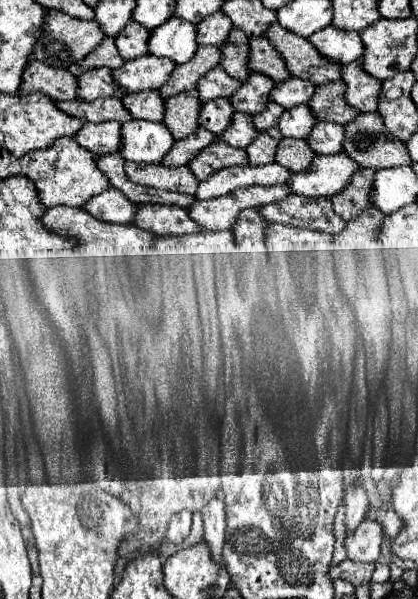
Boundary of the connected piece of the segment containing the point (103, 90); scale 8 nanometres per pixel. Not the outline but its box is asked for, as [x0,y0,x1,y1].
[77,67,127,101]

